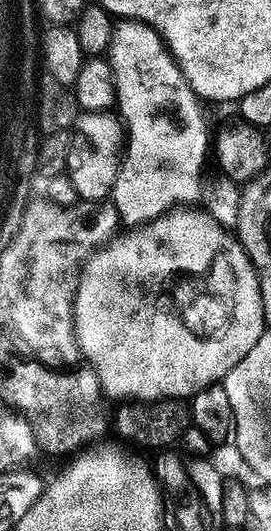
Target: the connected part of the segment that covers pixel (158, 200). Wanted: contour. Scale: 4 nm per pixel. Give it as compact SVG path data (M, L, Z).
M120 19L113 32L109 59L115 79L117 112L125 129L121 167L115 185L111 188L110 199L124 225L142 226L180 206L191 206L199 202L195 200L204 199L203 167L207 164L207 154L209 158L213 132L211 136L207 129L207 116L203 113L204 101L183 76L178 61L157 30L153 30L148 24L142 24L140 20Z

